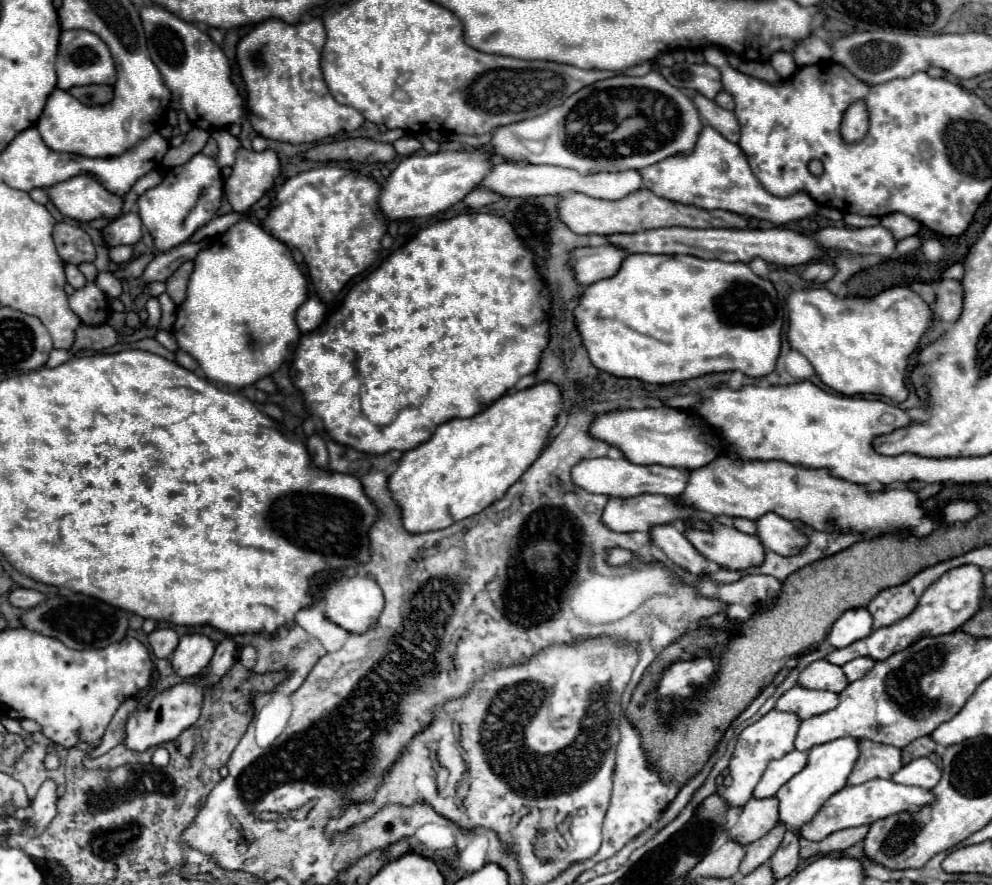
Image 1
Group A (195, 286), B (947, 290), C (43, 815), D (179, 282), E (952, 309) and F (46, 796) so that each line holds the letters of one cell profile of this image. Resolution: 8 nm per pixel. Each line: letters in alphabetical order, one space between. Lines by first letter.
A
B E
C F
D

